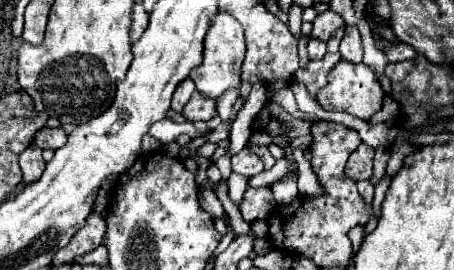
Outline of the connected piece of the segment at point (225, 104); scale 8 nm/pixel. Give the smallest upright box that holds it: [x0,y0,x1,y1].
[217,89,239,121]

